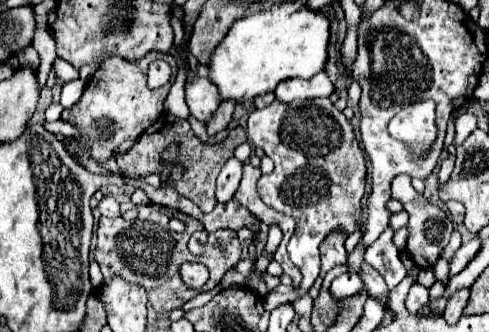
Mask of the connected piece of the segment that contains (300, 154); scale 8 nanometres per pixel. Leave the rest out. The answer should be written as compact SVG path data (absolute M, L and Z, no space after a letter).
M308 99L308 101L294 101L294 105L272 101L264 109L256 109L250 113L246 123L248 139L254 147L260 147L274 163L274 171L270 175L262 175L258 181L258 193L262 201L276 211L282 211L286 215L292 215L298 223L292 239L288 241L288 255L292 263L300 269L302 281L296 287L296 291L302 295L308 293L308 289L314 285L318 273L320 273L320 243L326 239L326 235L334 231L342 231L344 235L352 235L358 229L360 215L362 215L362 197L366 191L366 159L364 153L356 141L354 129L350 121L344 117L340 109L328 99Z

